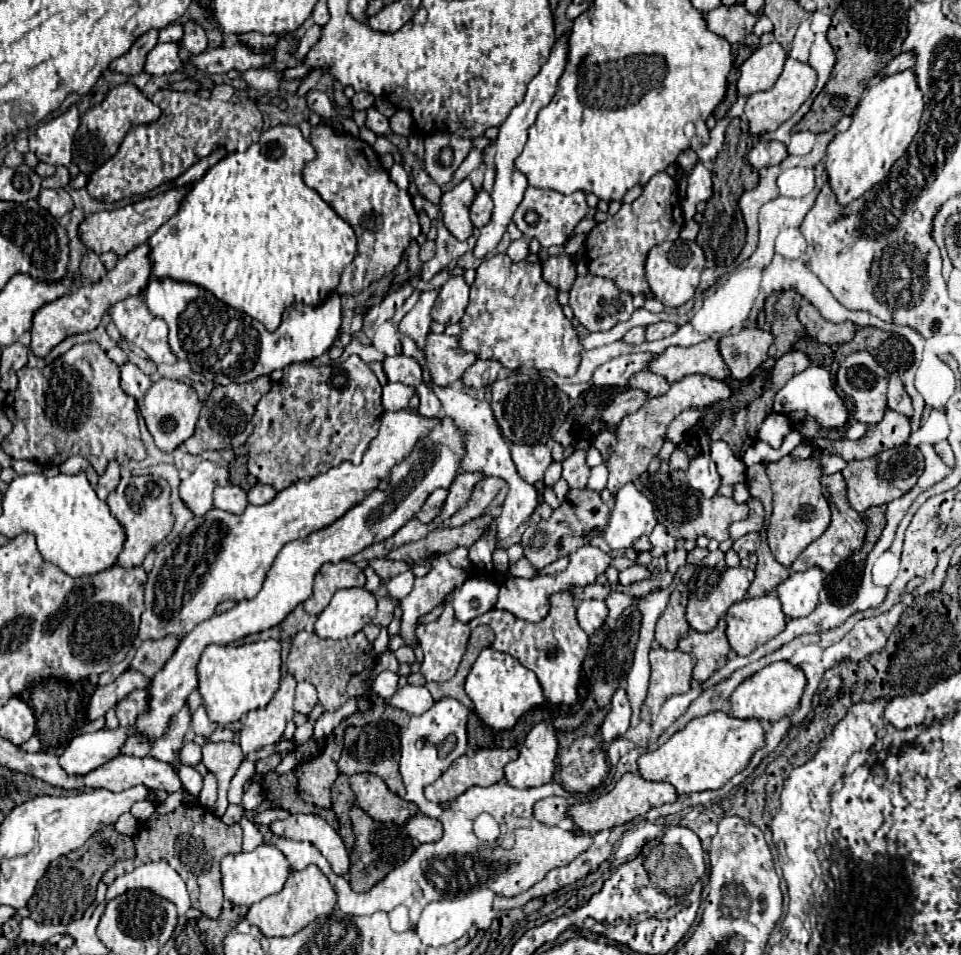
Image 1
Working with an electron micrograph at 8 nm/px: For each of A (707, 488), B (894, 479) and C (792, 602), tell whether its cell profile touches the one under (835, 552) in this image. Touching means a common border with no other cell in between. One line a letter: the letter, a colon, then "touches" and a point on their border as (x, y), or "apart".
A: apart
B: touches (847, 497)
C: touches (809, 568)

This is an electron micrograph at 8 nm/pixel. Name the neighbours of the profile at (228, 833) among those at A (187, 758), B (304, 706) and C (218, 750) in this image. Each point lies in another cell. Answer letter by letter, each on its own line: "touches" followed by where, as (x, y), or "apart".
A: apart
B: apart
C: touches (215, 814)

